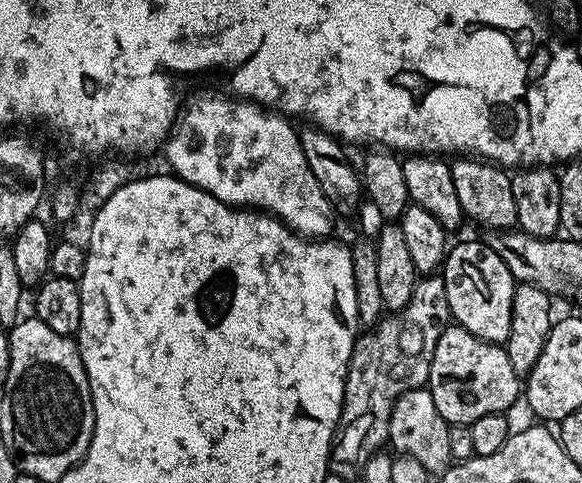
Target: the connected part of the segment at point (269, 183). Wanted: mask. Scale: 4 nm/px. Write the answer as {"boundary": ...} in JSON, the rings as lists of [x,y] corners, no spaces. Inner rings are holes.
{"boundary":[[[231,98],[204,99],[179,116],[166,140],[168,163],[173,167],[169,168],[185,183],[201,187],[218,201],[236,209],[259,209],[279,219],[301,237],[331,236],[328,234],[332,231],[334,208],[322,193],[314,173],[310,173],[310,165],[306,165],[306,153],[300,148],[297,128],[292,128],[283,114],[269,113],[259,103]]]}

